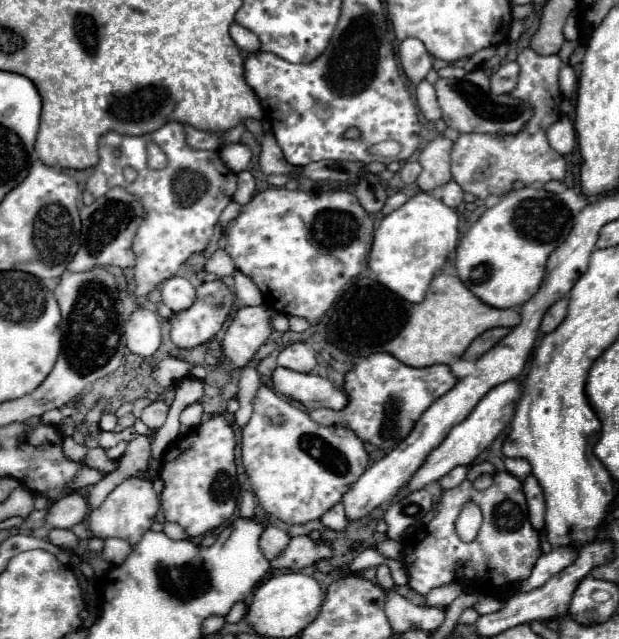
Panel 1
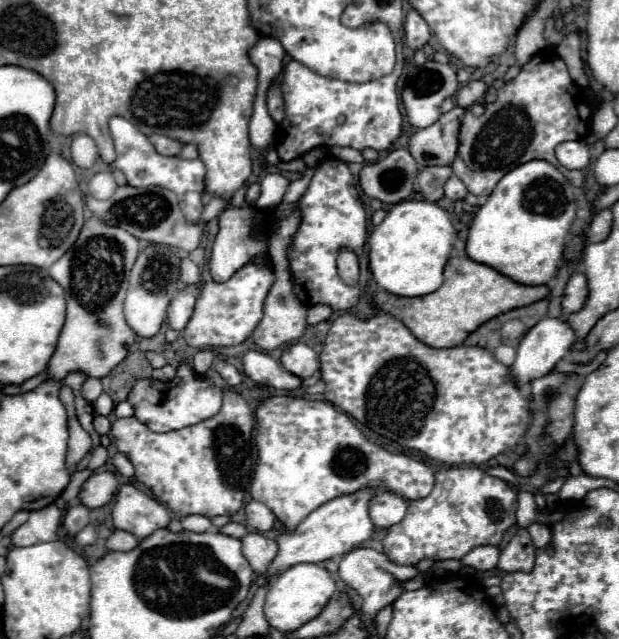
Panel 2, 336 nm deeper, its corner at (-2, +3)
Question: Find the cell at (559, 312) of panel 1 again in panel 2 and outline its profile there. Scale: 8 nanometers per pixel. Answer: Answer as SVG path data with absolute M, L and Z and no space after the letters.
M575 272L567 286L565 286L565 296L563 296L563 314L573 314L579 312L589 296L587 288L587 276L583 272Z

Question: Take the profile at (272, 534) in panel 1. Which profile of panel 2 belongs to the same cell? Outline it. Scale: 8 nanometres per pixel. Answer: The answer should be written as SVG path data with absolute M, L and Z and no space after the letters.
M251 500L247 506L245 506L245 522L251 530L257 530L257 532L267 532L273 528L273 522L275 522L275 514L261 502L257 500Z

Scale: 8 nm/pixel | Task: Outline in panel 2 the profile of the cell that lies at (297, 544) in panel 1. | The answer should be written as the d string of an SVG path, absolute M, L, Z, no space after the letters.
M259 532L245 534L241 538L241 544L243 544L243 556L247 558L253 572L257 572L257 574L265 572L277 554L277 542L271 538L265 538Z

